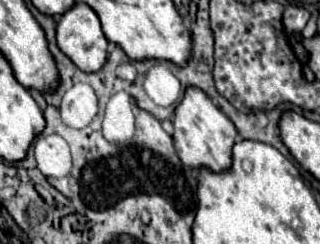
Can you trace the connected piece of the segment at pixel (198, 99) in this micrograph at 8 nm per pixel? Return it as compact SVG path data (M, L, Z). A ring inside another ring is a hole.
M188 88L184 100L174 112L174 146L184 166L200 170L202 166L212 172L226 172L232 168L232 148L238 140L234 122L212 104L212 100L198 88Z

